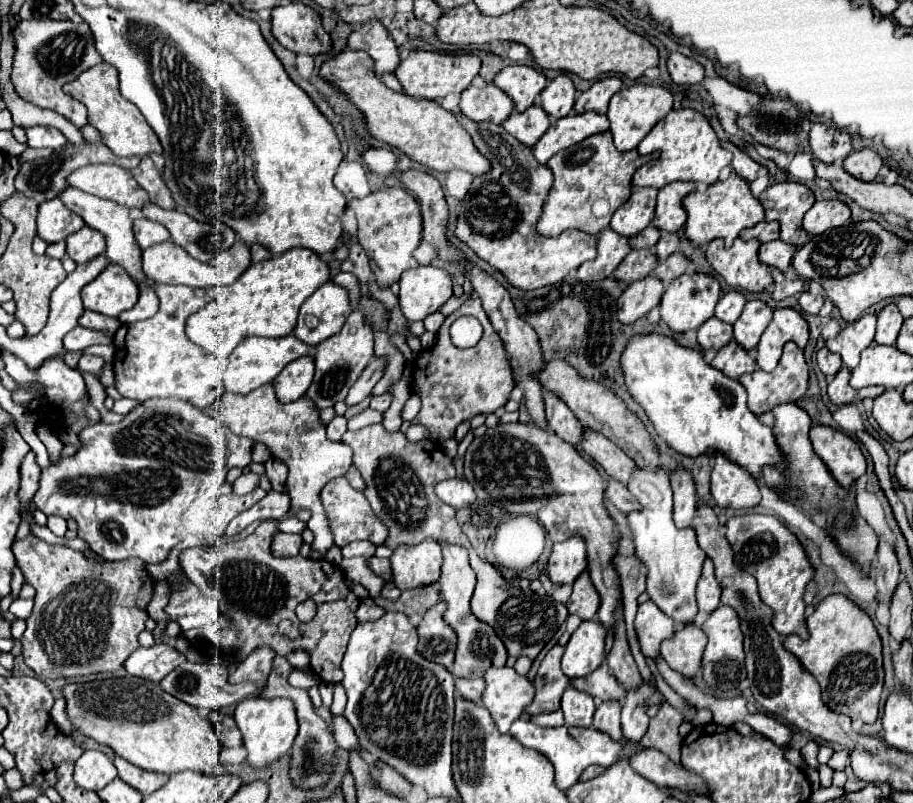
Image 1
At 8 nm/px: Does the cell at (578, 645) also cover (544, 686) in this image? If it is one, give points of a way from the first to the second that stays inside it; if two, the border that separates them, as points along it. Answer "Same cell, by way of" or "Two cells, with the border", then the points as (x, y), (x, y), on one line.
Two cells, with the border (564, 646), (565, 652), (563, 653), (561, 659), (561, 667), (563, 668), (563, 673), (565, 673), (565, 675), (567, 675), (567, 677), (570, 679)

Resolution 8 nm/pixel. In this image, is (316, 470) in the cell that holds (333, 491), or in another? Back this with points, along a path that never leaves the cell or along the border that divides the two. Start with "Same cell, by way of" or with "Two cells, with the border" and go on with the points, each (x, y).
Two cells, with the border (331, 531), (328, 528), (327, 516), (324, 516), (324, 510), (322, 510), (320, 504), (320, 494), (323, 487), (329, 481), (345, 476)

